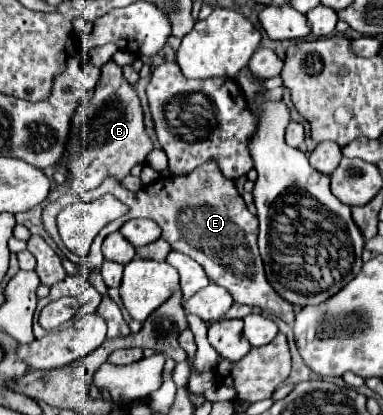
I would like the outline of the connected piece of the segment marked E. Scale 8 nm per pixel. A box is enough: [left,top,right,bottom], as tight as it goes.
[33,160,294,347]

